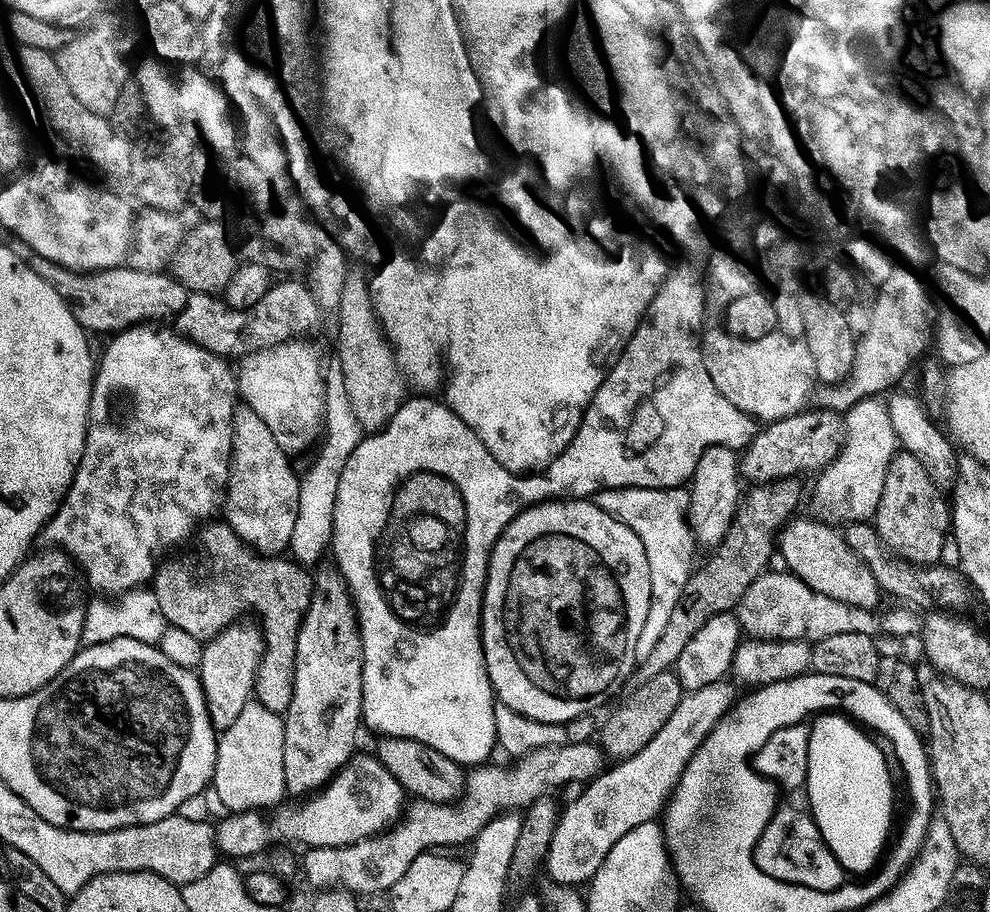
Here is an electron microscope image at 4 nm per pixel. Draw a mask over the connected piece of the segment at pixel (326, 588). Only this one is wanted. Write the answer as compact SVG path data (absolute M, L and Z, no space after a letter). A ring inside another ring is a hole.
M328 566L315 573L312 597L303 612L296 635L296 668L292 671L292 697L284 721L284 786L293 797L315 794L335 776L339 768L352 759L356 748L356 731L362 728L362 650L358 613L348 588L335 567Z

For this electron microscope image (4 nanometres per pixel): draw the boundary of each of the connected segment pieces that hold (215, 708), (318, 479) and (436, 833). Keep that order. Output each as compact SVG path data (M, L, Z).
M240 618L231 622L203 645L198 675L213 731L221 732L228 729L251 701L257 666L260 665L263 653L263 629L257 621L250 618Z
M343 411L341 418L334 422L334 434L330 435L324 447L314 458L314 468L307 470L299 479L298 512L295 515L294 534L290 538L288 548L297 564L309 566L320 555L329 551L332 542L334 499L337 498L338 481L342 468L364 437L363 429L358 426L357 419L350 411Z
M599 743L592 744L552 744L549 748L534 748L531 752L511 761L512 768L499 768L493 762L485 762L473 767L464 777L464 790L459 800L450 804L439 804L429 800L413 799L405 807L401 817L395 824L369 840L362 840L359 844L348 844L344 848L309 848L302 856L302 870L308 879L308 884L315 890L343 889L345 892L368 896L371 892L388 894L391 888L419 855L429 850L452 850L455 844L467 845L487 823L501 813L509 810L523 810L534 803L538 797L545 795L549 790L560 790L564 784L574 779L589 782L599 776L606 768L606 757Z

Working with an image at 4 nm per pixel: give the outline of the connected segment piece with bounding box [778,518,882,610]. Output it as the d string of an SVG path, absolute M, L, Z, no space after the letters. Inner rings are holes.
M814 518L796 519L789 519L778 532L778 556L784 559L783 567L802 582L806 582L806 586L810 586L818 594L826 594L826 598L834 598L838 602L858 608L875 609L875 604L882 599L878 582L874 574L870 574L868 567L860 561L858 554L854 554L854 550L848 548L843 531Z

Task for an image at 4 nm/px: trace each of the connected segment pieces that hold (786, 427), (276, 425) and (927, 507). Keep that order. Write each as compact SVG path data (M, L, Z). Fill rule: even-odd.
M811 407L810 412L799 410L792 416L765 423L756 437L742 450L738 472L752 484L770 484L799 477L799 472L819 473L840 452L842 416L826 408Z
M289 342L286 344L276 344L273 348L260 348L257 352L250 352L239 361L240 369L234 372L234 384L247 407L254 410L272 431L274 442L283 452L295 454L304 452L312 444L312 439L316 436L316 422L320 418L320 396L316 391L320 388L320 380L316 377L316 364L312 361L312 356L303 348L303 343Z
M900 450L892 457L882 486L882 498L876 507L876 537L891 555L910 564L939 564L944 543L949 543L952 510L945 493L926 474L916 456Z

